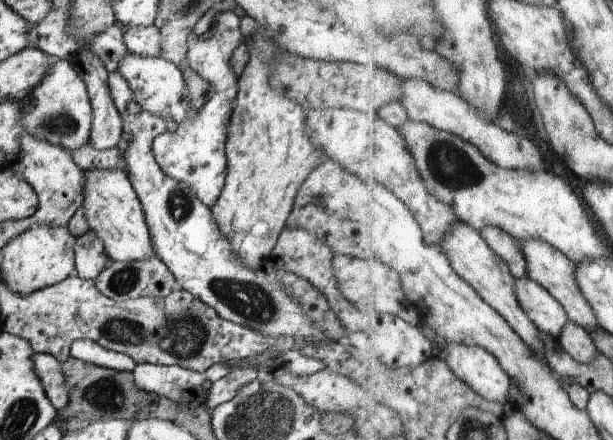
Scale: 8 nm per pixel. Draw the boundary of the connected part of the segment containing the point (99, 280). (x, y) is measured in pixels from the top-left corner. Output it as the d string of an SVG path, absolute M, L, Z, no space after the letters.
M156 255L152 258L145 258L140 262L115 261L110 268L102 270L98 277L94 279L96 288L104 296L112 298L114 301L126 301L127 299L138 299L140 297L160 297L165 298L174 291L174 276L168 271L164 262Z

